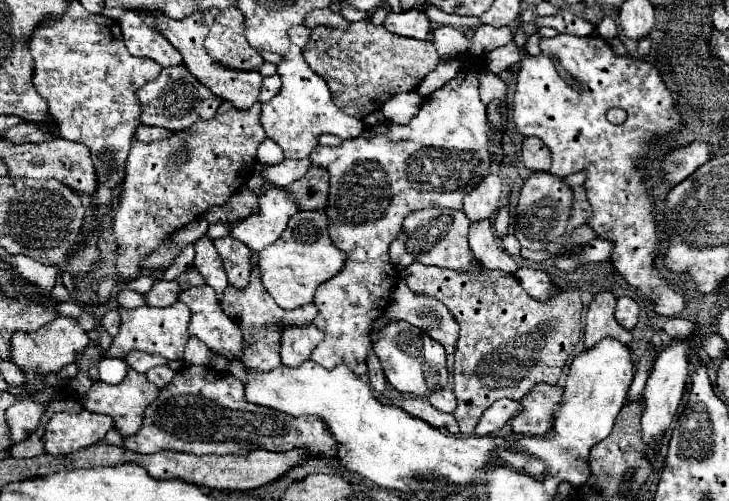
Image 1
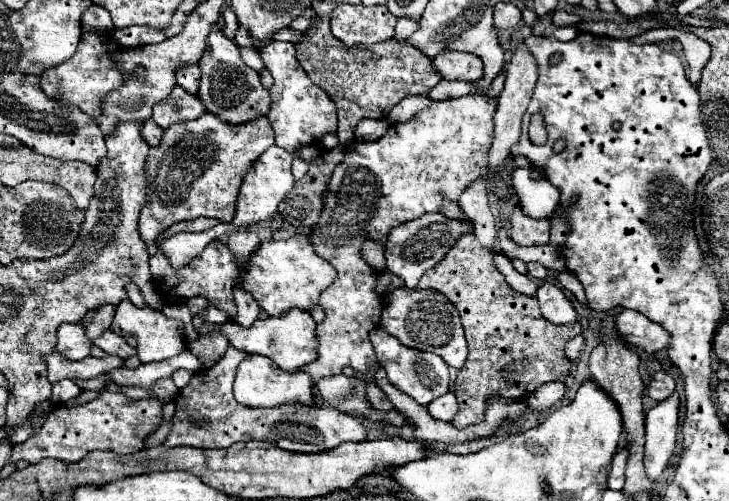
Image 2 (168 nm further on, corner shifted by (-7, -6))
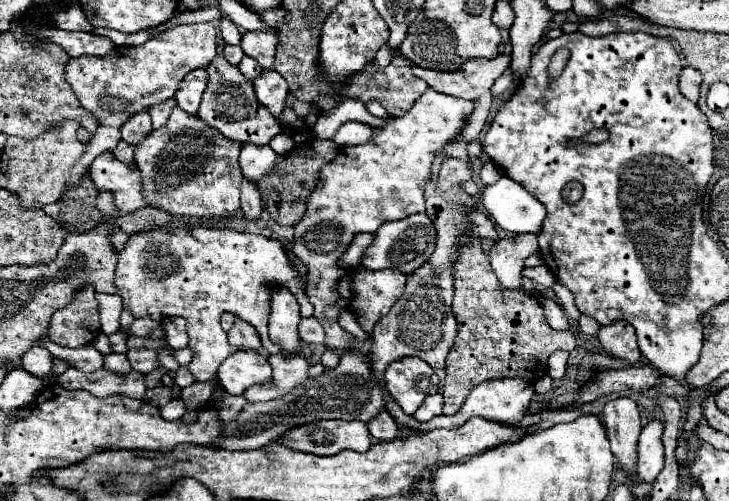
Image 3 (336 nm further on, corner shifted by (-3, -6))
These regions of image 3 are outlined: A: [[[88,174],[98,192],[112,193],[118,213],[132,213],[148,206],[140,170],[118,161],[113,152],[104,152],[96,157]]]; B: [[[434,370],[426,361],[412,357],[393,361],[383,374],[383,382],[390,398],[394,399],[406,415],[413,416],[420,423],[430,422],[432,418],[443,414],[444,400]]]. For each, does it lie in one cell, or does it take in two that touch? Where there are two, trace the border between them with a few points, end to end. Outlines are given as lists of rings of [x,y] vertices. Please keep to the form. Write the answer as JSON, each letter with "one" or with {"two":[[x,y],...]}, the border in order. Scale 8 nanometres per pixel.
{"A":"one","B":{"two":[[439,392],[429,394],[417,407],[413,415]]}}

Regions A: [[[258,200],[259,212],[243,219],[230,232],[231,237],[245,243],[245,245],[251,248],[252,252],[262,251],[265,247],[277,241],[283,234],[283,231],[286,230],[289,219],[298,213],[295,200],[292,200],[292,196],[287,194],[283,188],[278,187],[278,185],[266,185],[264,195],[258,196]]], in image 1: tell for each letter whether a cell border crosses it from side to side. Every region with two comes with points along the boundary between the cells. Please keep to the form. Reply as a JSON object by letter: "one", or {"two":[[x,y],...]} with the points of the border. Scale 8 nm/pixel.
{"A":"one"}

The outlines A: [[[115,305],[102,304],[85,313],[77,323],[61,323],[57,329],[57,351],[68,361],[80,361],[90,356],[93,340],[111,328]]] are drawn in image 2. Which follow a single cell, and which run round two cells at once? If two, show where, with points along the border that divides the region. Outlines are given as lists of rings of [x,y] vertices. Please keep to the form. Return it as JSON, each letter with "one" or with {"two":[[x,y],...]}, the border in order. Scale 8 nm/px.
{"A":{"two":[[97,308],[85,327],[85,334],[92,340]]}}

